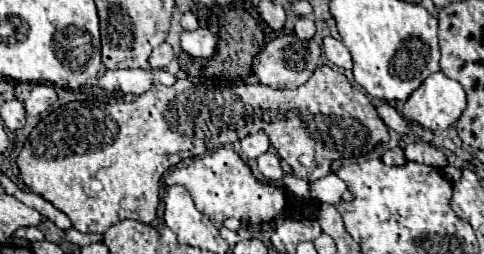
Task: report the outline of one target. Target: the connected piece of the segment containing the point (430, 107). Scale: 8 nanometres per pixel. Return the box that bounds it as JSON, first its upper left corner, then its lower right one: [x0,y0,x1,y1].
[401,72,465,130]

